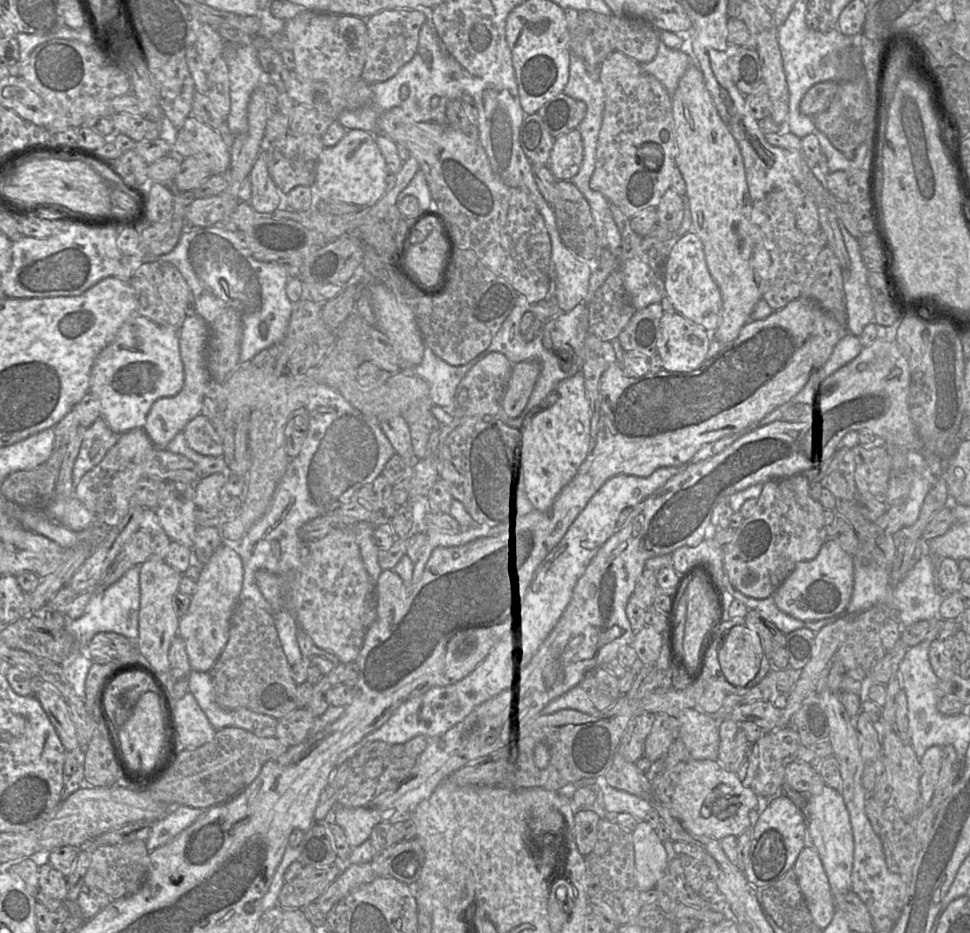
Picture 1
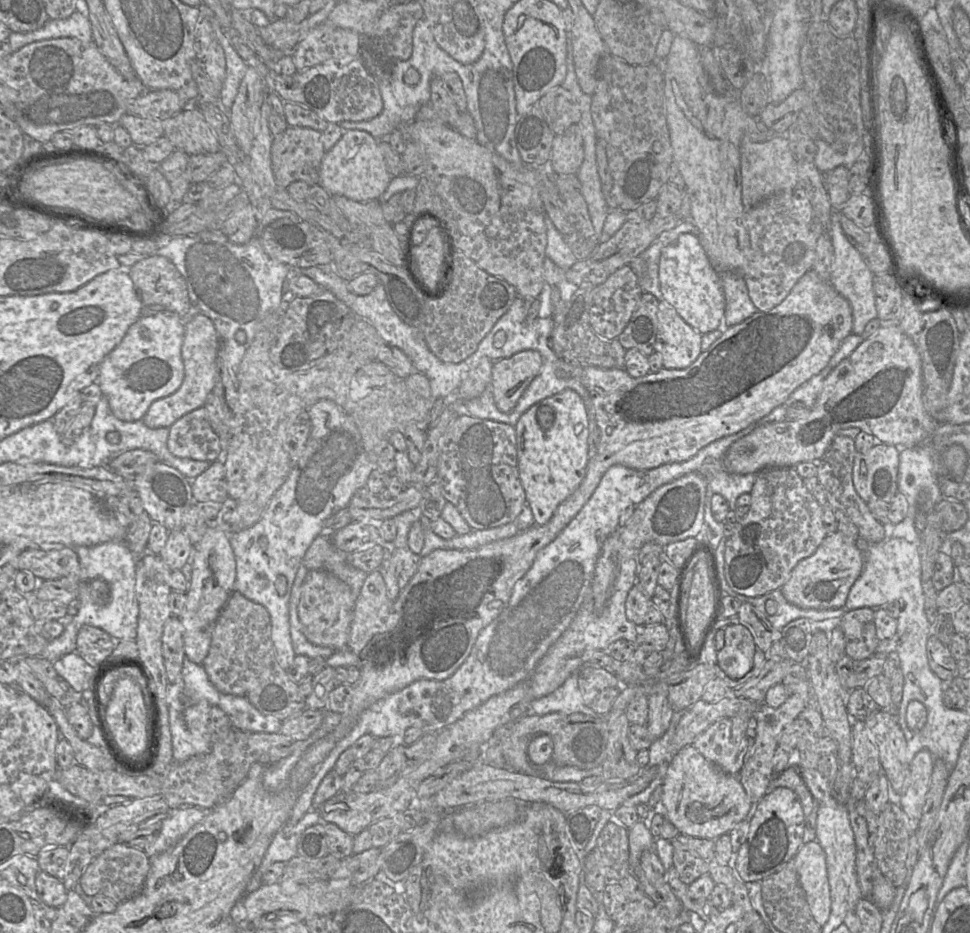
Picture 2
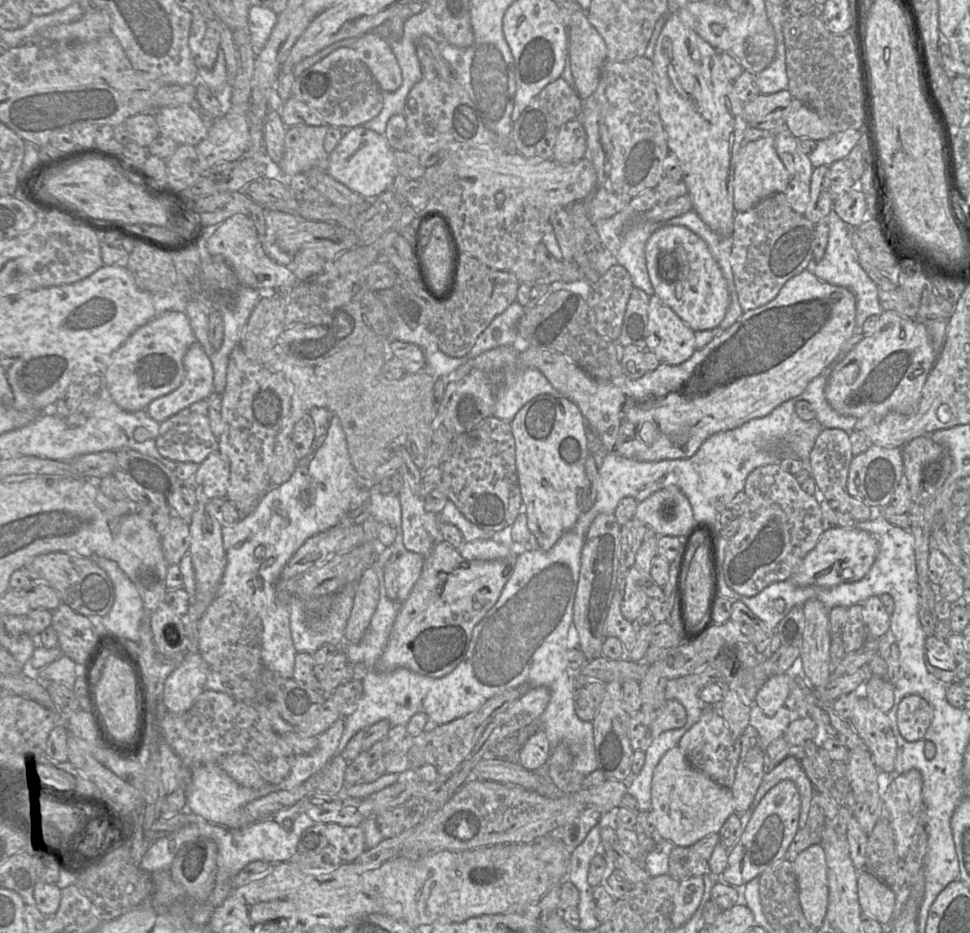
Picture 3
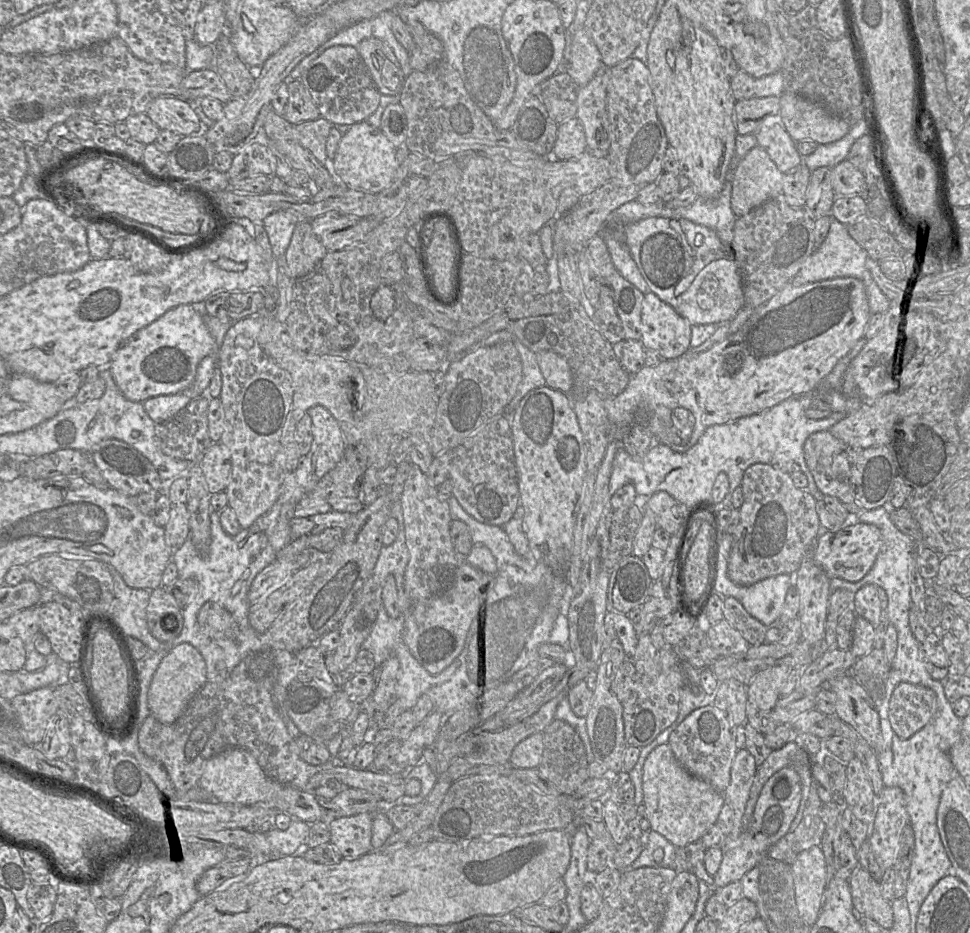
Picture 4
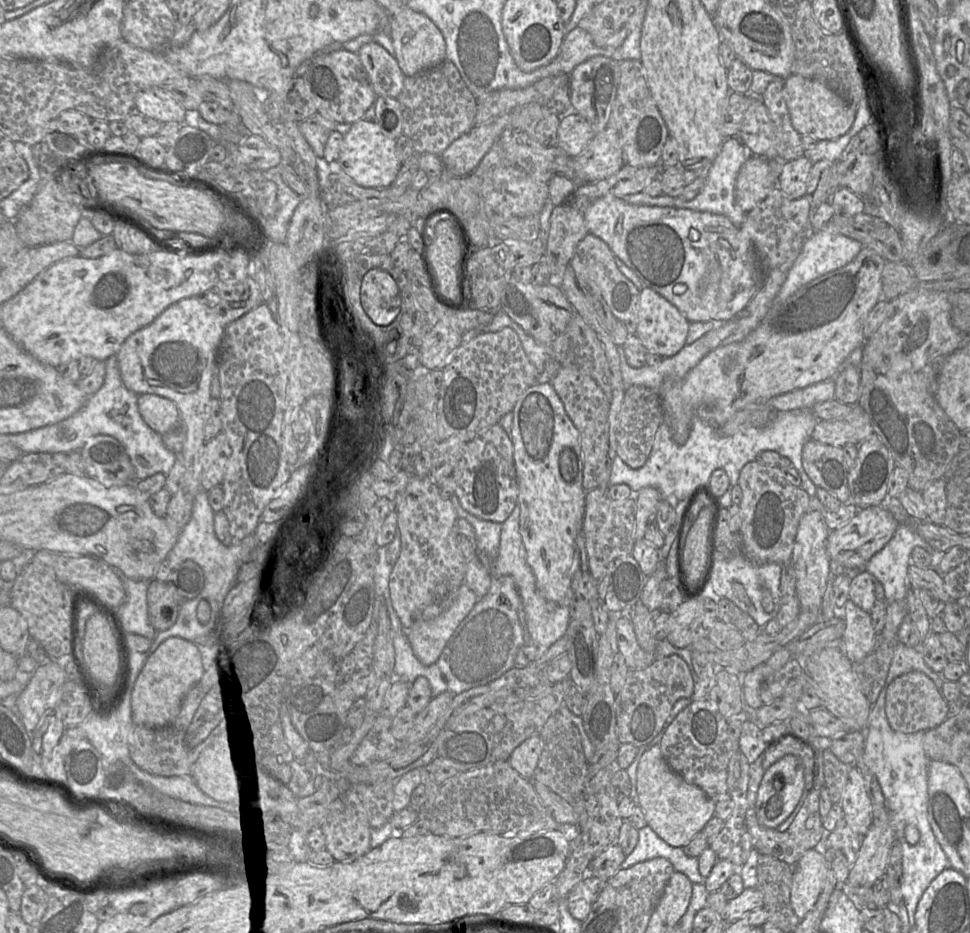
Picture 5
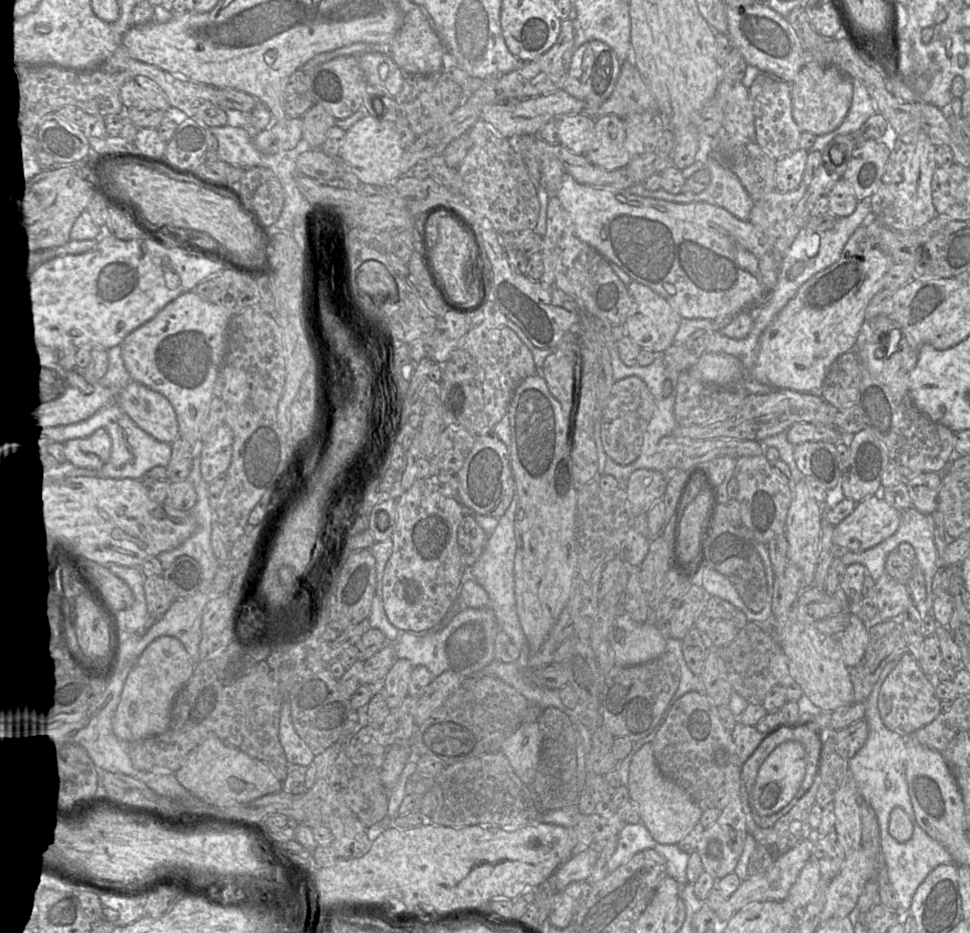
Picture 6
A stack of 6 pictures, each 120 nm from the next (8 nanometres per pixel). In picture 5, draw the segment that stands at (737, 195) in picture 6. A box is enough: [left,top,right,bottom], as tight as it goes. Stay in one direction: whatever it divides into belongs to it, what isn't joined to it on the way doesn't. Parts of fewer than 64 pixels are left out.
[624,137,749,228]

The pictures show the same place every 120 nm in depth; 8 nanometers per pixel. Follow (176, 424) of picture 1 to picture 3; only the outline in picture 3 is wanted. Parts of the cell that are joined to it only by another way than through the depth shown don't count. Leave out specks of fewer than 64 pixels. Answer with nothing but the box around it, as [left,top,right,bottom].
[145,342,213,423]

